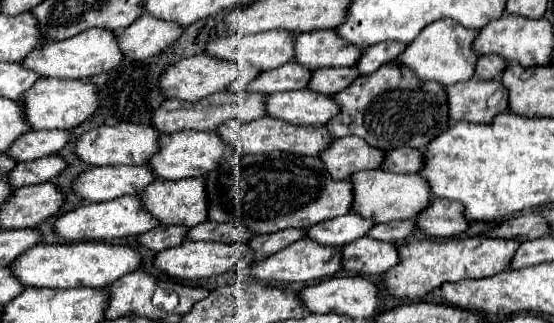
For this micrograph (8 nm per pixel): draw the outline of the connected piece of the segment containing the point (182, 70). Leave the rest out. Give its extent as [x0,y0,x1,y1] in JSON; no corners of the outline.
[160,54,262,102]

